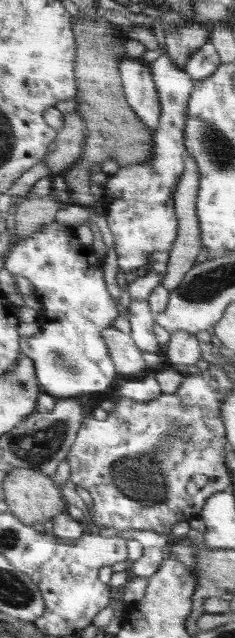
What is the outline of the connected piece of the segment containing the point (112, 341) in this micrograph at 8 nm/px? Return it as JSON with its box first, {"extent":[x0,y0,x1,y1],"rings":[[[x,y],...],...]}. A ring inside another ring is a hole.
{"extent":[102,327,151,375],"rings":[[[112,327],[102,331],[102,339],[106,341],[107,348],[110,349],[111,359],[115,362],[118,373],[144,375],[146,371],[151,372],[142,357],[143,352],[134,344],[130,334]],[[140,371],[144,371],[144,373],[140,373]]]}

